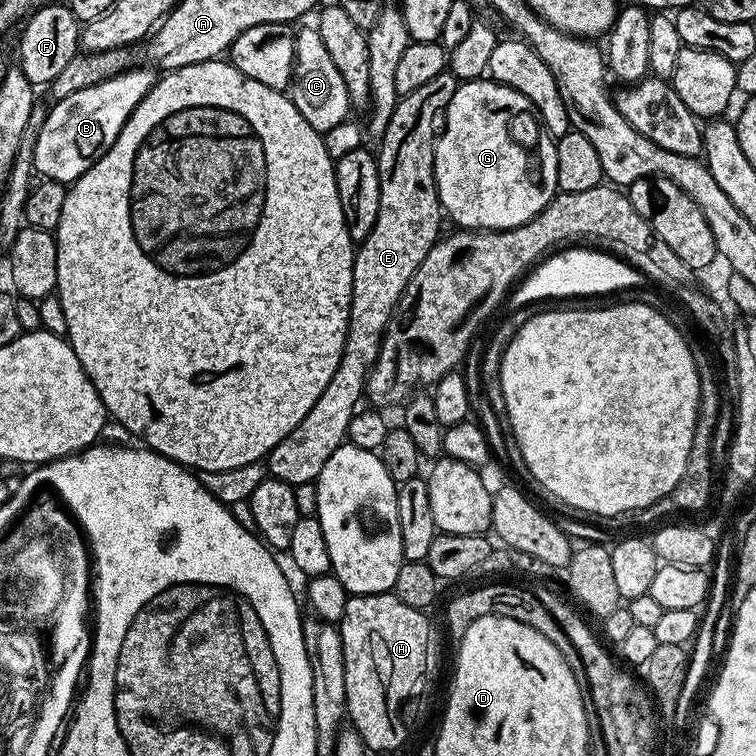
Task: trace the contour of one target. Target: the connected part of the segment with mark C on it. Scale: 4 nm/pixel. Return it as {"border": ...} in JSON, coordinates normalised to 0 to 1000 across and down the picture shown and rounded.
{"border":[[[417,34],[393,36],[390,45],[384,131],[394,151],[399,151],[399,156],[405,156],[405,161],[410,161],[410,167],[415,167],[418,175],[427,177],[442,172],[442,167],[456,163],[462,157],[460,147],[467,147],[468,139],[458,124],[458,108],[452,108],[452,93],[442,87],[422,40]]]}

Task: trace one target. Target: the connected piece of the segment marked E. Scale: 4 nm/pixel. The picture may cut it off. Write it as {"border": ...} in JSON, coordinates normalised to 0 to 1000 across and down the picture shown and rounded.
{"border":[[[589,93],[579,98],[579,103],[569,103],[569,108],[562,108],[561,112],[553,114],[553,119],[542,119],[542,124],[537,124],[525,131],[521,151],[516,151],[516,167],[511,167],[508,180],[500,185],[500,193],[503,193],[503,201],[500,200],[500,205],[497,206],[500,241],[503,242],[500,288],[495,292],[495,304],[489,304],[489,310],[484,310],[484,315],[475,319],[474,327],[470,329],[466,341],[466,403],[460,411],[460,440],[458,442],[458,452],[455,454],[455,467],[450,475],[447,489],[442,489],[442,500],[437,500],[437,505],[431,505],[431,516],[426,516],[421,532],[415,532],[415,537],[410,537],[410,548],[405,548],[405,553],[399,553],[399,558],[394,558],[394,563],[389,569],[384,569],[384,574],[378,574],[378,579],[373,579],[373,585],[368,585],[368,590],[362,590],[362,595],[354,598],[352,604],[352,615],[354,614],[353,628],[358,631],[358,634],[372,635],[388,643],[414,639],[426,627],[426,616],[431,616],[437,601],[442,601],[442,595],[447,595],[451,587],[456,586],[460,565],[463,563],[463,553],[474,544],[479,530],[483,528],[487,492],[497,483],[497,475],[503,467],[503,454],[508,450],[508,438],[513,434],[513,423],[517,421],[519,413],[522,410],[524,402],[529,397],[529,392],[537,384],[542,368],[548,368],[553,352],[558,352],[563,336],[569,336],[569,331],[585,312],[585,306],[582,307],[582,286],[585,291],[585,276],[582,274],[582,258],[577,250],[577,231],[574,230],[574,204],[577,202],[574,192],[577,181],[587,161],[587,148],[593,144],[595,130],[601,130],[604,115],[606,107],[603,102],[598,99],[597,94]]]}

